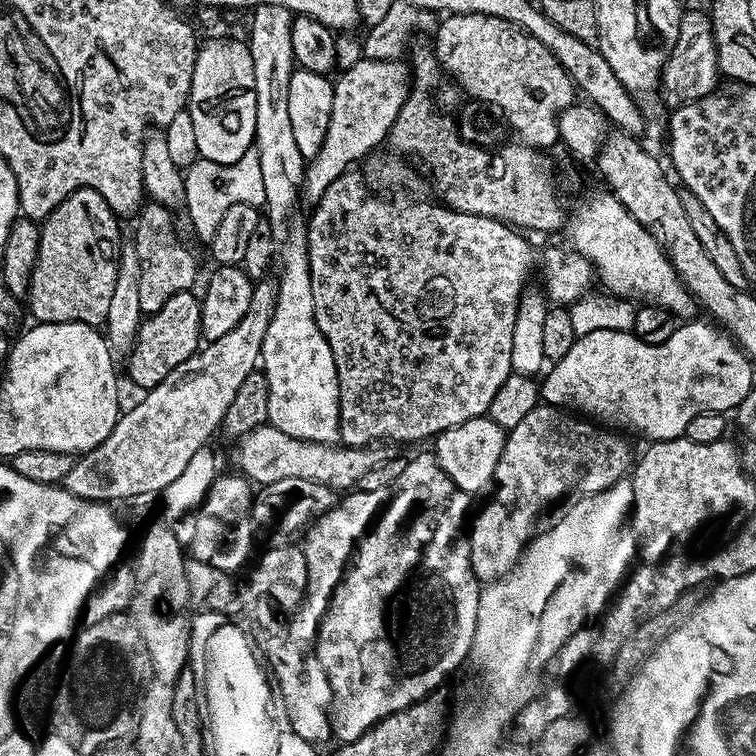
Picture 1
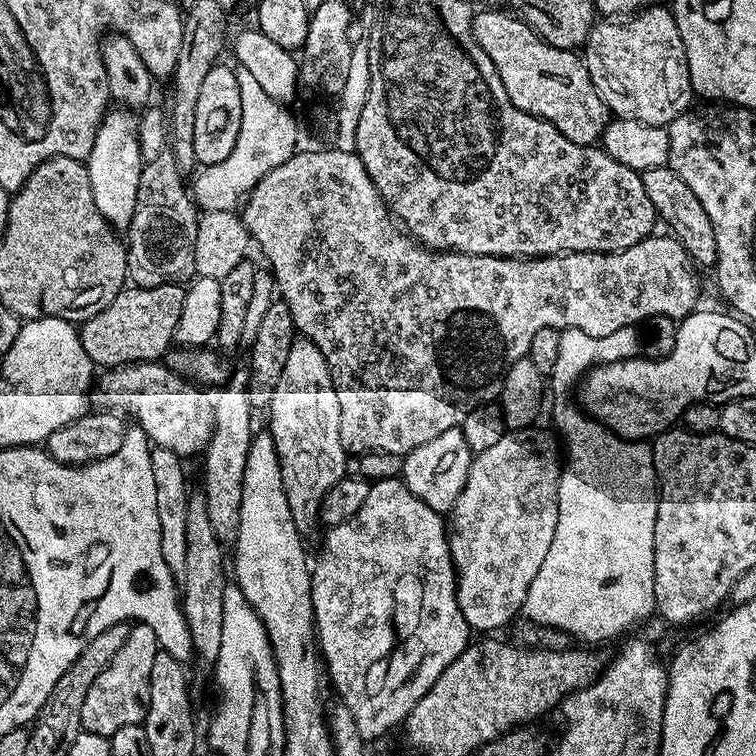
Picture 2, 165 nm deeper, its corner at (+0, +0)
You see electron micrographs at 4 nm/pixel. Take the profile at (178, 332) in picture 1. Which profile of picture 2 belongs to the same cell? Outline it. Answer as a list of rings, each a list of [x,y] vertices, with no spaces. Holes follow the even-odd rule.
[[[163,284],[153,288],[125,287],[123,292],[94,318],[79,325],[82,348],[93,365],[111,370],[126,364],[156,362],[173,347],[176,327],[182,318],[182,302],[186,288],[184,284]]]

